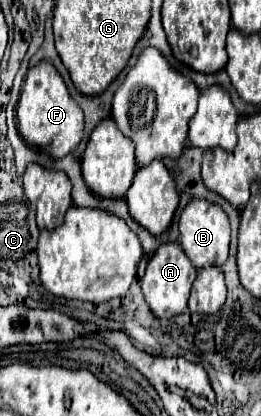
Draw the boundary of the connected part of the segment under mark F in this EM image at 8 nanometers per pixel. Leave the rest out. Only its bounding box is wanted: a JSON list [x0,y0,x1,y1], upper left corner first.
[17,60,83,160]

